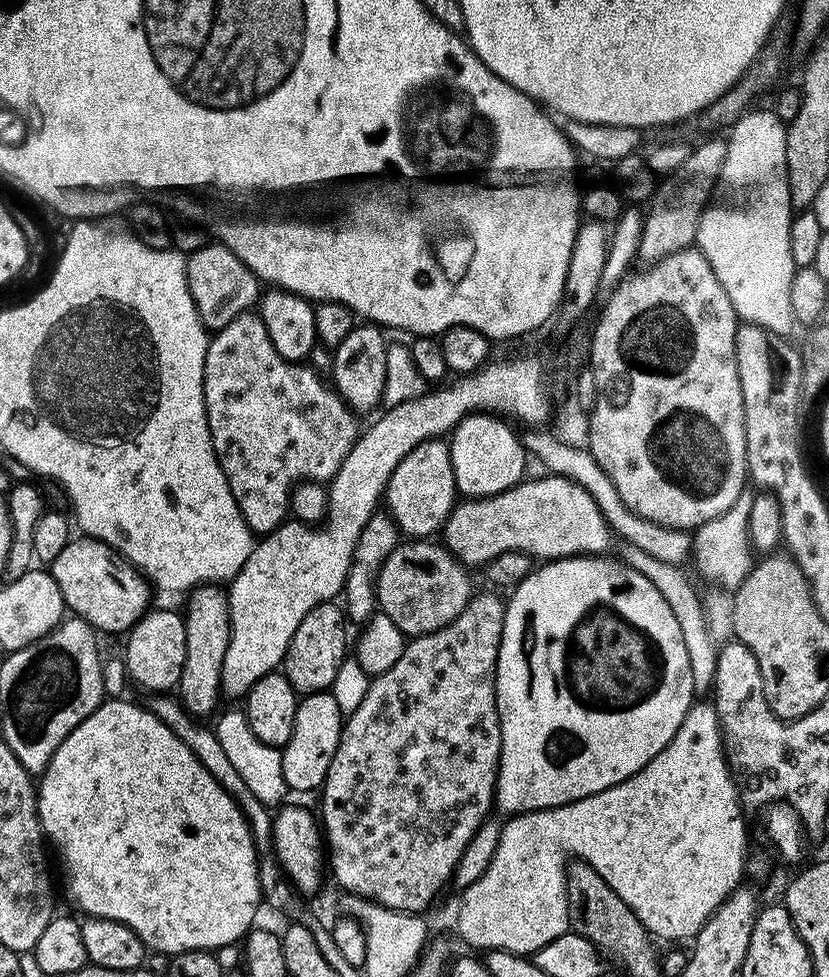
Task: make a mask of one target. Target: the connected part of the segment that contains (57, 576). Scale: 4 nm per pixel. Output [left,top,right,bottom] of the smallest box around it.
[50,537,152,633]

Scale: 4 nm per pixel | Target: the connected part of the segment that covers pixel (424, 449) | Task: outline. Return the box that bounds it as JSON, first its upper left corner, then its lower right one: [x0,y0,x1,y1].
[383,438,458,538]

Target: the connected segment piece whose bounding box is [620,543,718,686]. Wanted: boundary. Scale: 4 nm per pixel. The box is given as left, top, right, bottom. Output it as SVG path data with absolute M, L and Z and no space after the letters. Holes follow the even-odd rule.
M623 543L621 561L631 566L632 569L638 570L650 582L653 582L659 593L665 598L667 605L671 608L671 613L678 621L678 626L682 632L683 642L686 644L686 650L690 657L691 676L693 685L700 684L711 685L717 666L717 647L715 646L711 632L708 630L707 613L705 605L692 586L689 578L682 572L684 571L679 565L664 563L641 548L632 544ZM714 645L714 646L713 646Z

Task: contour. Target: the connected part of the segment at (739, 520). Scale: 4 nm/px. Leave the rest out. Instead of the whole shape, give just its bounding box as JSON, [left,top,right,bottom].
[692,488,755,590]

